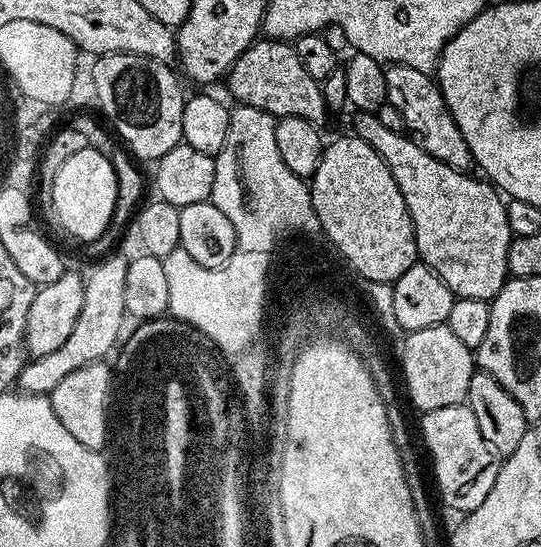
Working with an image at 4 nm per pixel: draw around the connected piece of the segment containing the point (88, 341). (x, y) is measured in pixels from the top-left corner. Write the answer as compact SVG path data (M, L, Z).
M109 255L97 260L93 264L96 266L86 273L82 311L78 311L78 323L74 323L74 331L70 331L66 343L62 343L62 347L58 347L58 351L50 351L50 355L42 355L25 364L18 378L19 388L23 392L51 395L54 387L58 387L58 383L62 383L62 379L66 379L66 375L70 375L70 371L78 371L78 367L86 367L96 360L107 358L117 348L122 337L120 328L123 327L124 321L126 322L128 261L116 256Z

